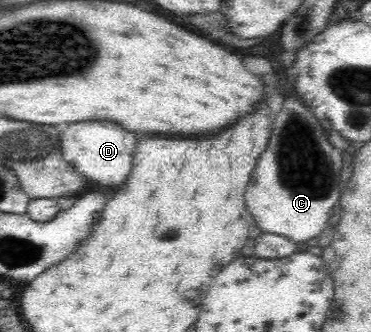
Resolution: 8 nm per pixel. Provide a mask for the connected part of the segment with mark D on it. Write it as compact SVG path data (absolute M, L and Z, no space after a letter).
M89 121L67 125L67 129L61 133L59 149L65 161L78 174L95 181L98 185L109 185L111 189L115 189L123 186L131 173L135 145L135 135L125 131L123 127L107 121Z

